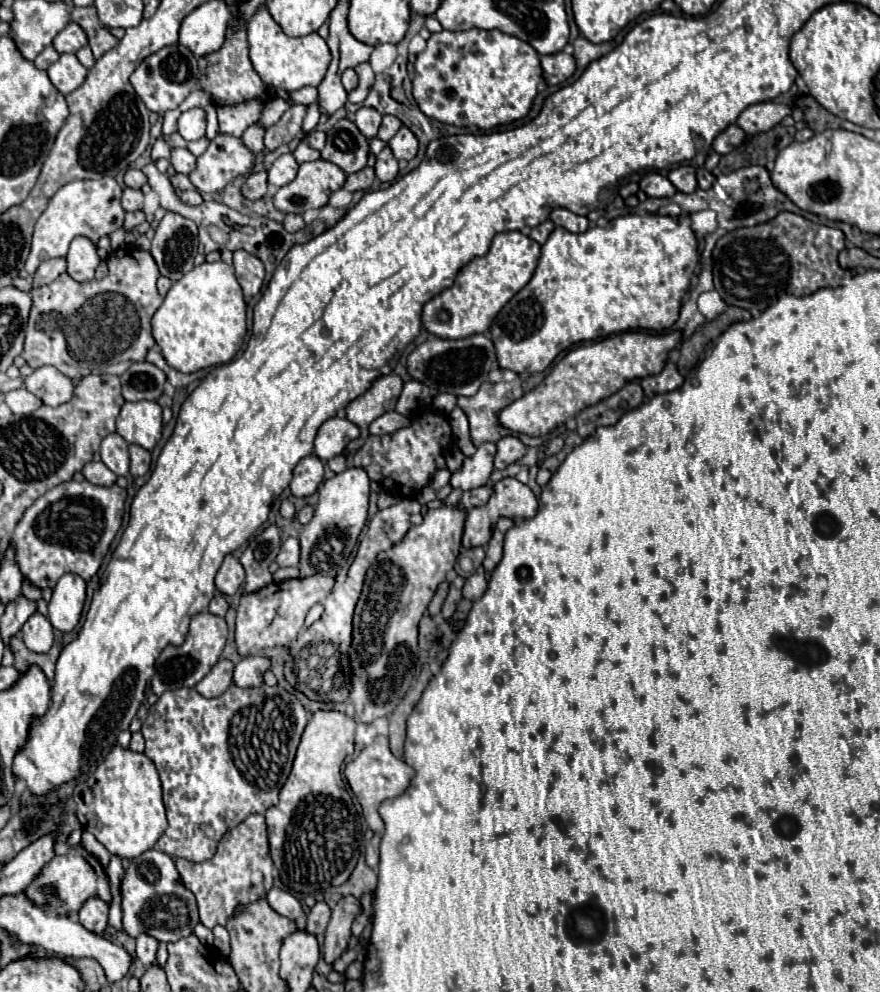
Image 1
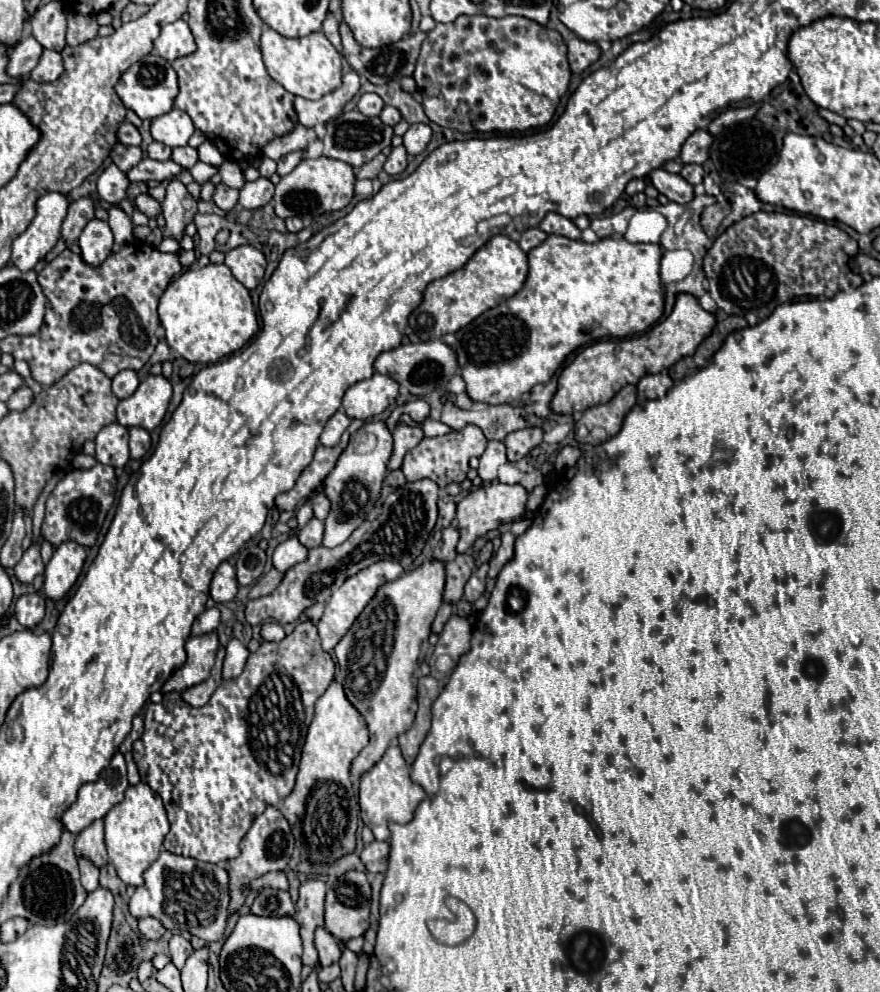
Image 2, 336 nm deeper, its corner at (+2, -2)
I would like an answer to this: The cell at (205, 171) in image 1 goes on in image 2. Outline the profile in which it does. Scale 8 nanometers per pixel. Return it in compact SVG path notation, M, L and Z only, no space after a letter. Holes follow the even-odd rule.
M143 158L137 166L133 166L125 176L131 182L149 182L149 180L165 180L169 176L177 176L181 174L181 166L175 164L173 160L151 160L151 158Z

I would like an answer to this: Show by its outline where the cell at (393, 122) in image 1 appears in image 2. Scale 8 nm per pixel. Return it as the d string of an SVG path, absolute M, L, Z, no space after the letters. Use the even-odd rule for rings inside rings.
M385 106L379 118L381 118L385 124L389 124L389 126L395 126L395 124L401 120L401 112L399 112L397 108L393 108L393 106Z

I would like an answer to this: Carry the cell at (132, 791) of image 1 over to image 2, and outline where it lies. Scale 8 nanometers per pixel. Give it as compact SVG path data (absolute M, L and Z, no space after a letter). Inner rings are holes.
M143 782L137 786L131 786L125 792L125 800L113 806L103 820L105 820L105 844L109 852L109 862L115 866L117 876L127 886L135 886L135 888L141 886L143 872L161 854L163 838L169 832L169 820L161 804L161 796L157 796L157 792L153 792Z

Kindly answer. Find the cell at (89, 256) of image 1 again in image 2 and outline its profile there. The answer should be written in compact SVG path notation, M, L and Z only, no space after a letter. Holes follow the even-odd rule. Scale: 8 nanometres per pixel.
M93 218L83 230L79 238L79 246L81 246L83 260L91 266L99 266L109 256L113 246L113 234L109 224Z

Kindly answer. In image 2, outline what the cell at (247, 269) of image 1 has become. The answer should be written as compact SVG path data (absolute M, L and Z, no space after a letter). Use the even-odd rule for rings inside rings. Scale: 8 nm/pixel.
M243 244L225 254L225 266L233 272L233 276L247 290L255 290L257 284L263 280L267 260L261 250L249 246L249 244Z

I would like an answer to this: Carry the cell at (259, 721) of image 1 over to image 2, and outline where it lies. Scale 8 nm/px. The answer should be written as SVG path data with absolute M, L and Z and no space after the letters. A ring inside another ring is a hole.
M303 620L295 626L295 630L291 634L287 634L281 642L263 642L261 648L257 652L253 652L245 664L245 670L241 672L241 676L233 678L233 680L223 680L219 684L219 688L213 692L211 700L201 706L201 708L193 708L189 704L185 704L185 700L181 698L179 692L169 692L163 696L163 702L159 704L149 704L149 708L145 710L145 732L141 734L139 740L135 740L133 744L133 760L137 764L137 770L141 774L141 780L151 786L163 800L163 806L167 810L167 818L171 822L171 830L165 836L163 848L173 852L173 854L183 854L183 856L191 856L203 862L227 862L233 860L241 854L239 850L239 842L243 840L243 836L247 834L247 830L251 828L253 820L267 808L267 806L277 806L283 798L287 798L295 786L295 776L297 776L297 766L299 766L299 758L301 758L301 750L305 744L305 736L307 736L307 728L313 720L313 706L315 700L327 690L327 686L331 684L331 680L335 678L335 660L329 652L325 652L321 648L321 638L319 638L319 630L317 624L313 620Z

